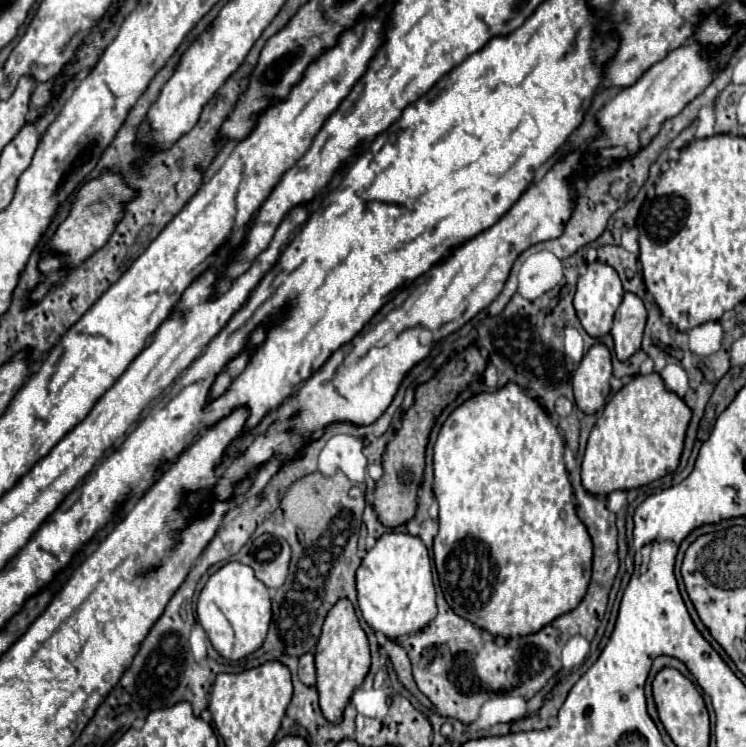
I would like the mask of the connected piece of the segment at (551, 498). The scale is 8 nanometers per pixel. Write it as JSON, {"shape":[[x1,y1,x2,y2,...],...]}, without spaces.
{"shape":[[515,382,505,384,499,392,479,394,467,400,465,404,461,404,457,410,453,410,453,414,442,425,433,450,435,450,433,454,433,466,435,466,433,494,439,504,439,534,435,536,435,568,439,574,441,590,451,610,459,614,461,618,467,618,481,630,487,630,493,636,503,636,503,638,535,634,543,626,551,624,555,618,571,612,583,600,589,580,591,580,593,544,587,534,587,528,583,526,583,522,579,522,575,514,573,488,571,488,571,482,565,470,565,460,563,460,563,452,565,452,563,438,559,430,553,426,549,414,539,406,539,402,529,398]]}

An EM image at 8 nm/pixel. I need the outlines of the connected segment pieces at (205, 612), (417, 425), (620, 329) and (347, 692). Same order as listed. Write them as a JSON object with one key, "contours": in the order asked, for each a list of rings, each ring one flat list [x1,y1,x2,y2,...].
{"contours":[[[229,562,205,584,197,600,197,620,207,632,213,648,227,660,241,660,261,648,271,624,271,598,267,586,255,578,253,568]],[[471,346,465,350,465,356,459,356,457,360,453,360,453,366,449,364,435,378,431,378,427,384,417,386,415,404,405,412,401,430,387,444,387,450,383,454,385,474,377,482,377,488,375,488,375,512,377,512,379,522,383,526,399,528,415,516,417,488,423,480,423,468,425,468,425,448,427,448,435,418,443,412,443,408,449,402,453,402,459,396,459,392,463,392,467,388,467,384,473,382,477,372,483,370,483,364,487,364,487,360,479,354,479,350,475,346]],[[625,294,619,310,615,312,615,324,611,330,615,342,615,356,625,362,641,348,641,336,645,328,647,312,639,296]],[[339,600,327,614,321,638,317,642,315,664,317,664,315,688,319,692,319,708,323,710,323,716,329,722,341,722,343,710,349,704,351,694,363,684,369,672,369,664,371,664,367,636,363,628,359,626,359,620,349,600]]]}

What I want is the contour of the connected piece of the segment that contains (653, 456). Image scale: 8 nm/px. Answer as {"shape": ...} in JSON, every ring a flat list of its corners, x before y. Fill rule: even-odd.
{"shape":[[659,374,635,376,613,396,591,430,581,466,585,490,607,496,615,490,639,488,673,472,679,466,689,420,689,406,677,394,665,390]]}

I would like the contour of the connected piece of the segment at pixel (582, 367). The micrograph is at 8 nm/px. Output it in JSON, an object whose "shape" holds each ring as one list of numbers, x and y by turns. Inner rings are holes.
{"shape":[[595,344,581,360,573,376,575,404,585,414,595,414,605,406,611,392,611,354,603,344]]}

